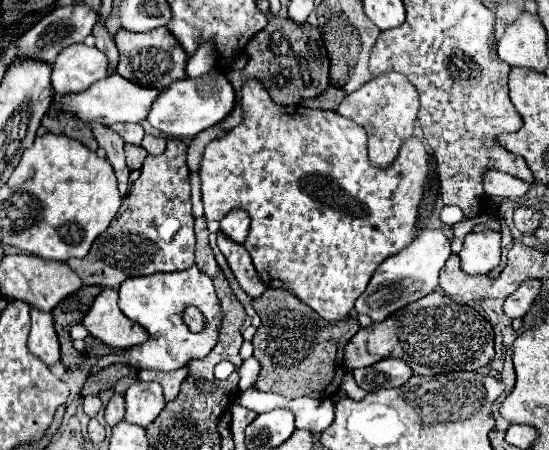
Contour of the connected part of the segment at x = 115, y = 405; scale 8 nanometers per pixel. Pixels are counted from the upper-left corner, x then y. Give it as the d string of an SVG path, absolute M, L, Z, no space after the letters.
M115 394L105 408L105 422L107 422L107 426L113 428L123 420L123 416L125 416L125 400Z

